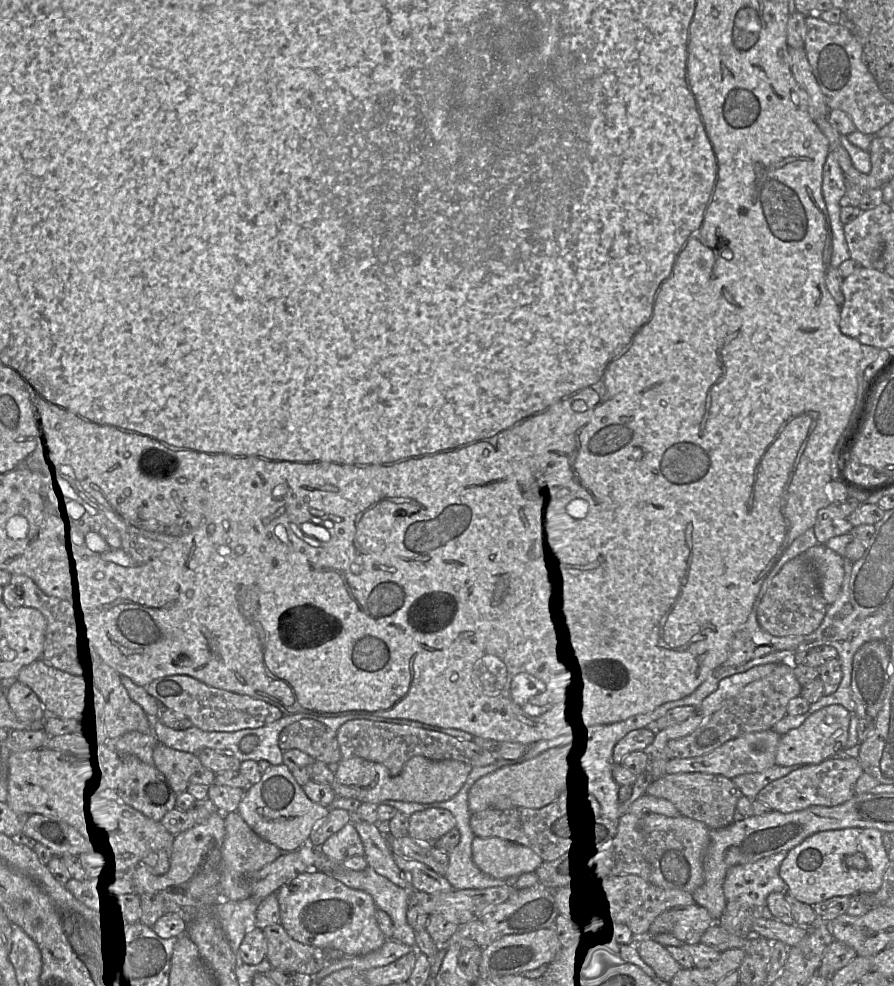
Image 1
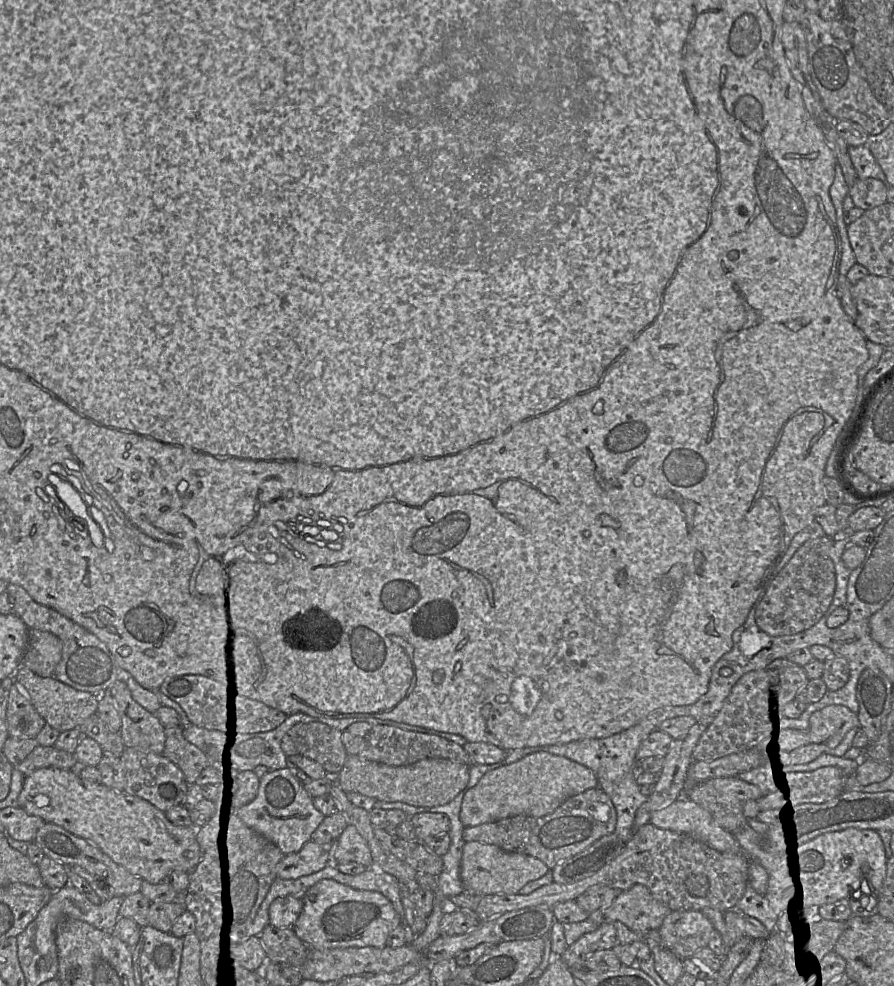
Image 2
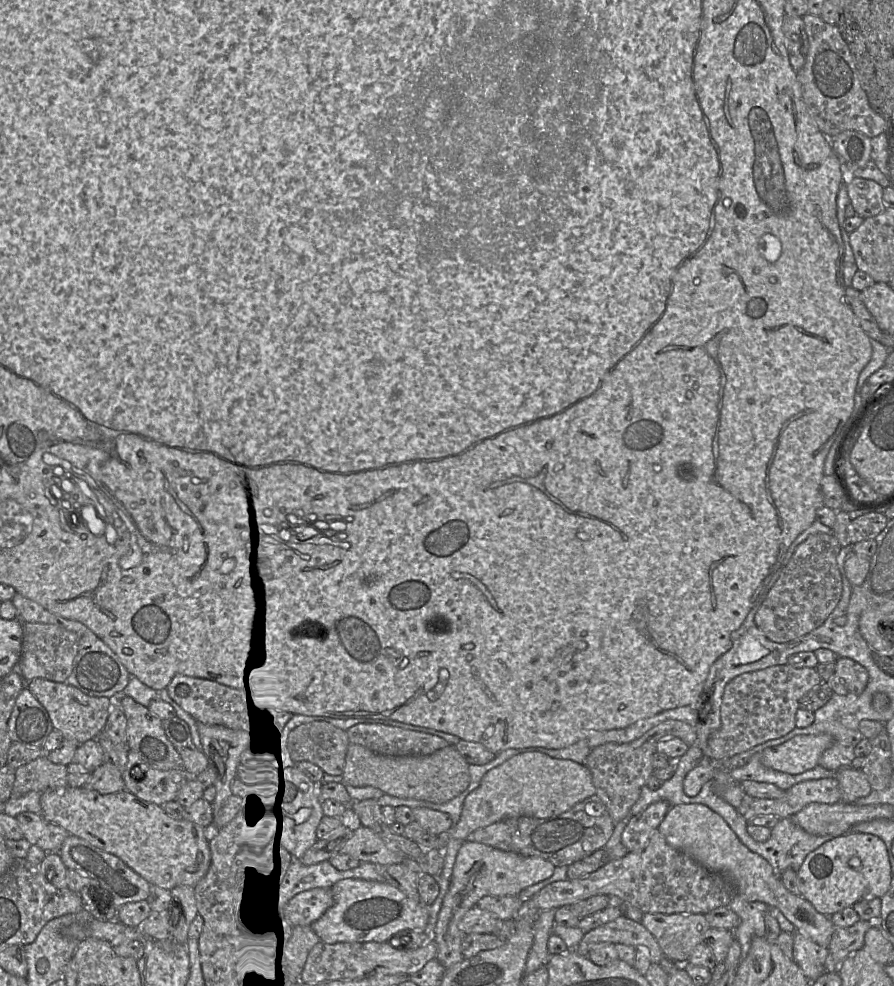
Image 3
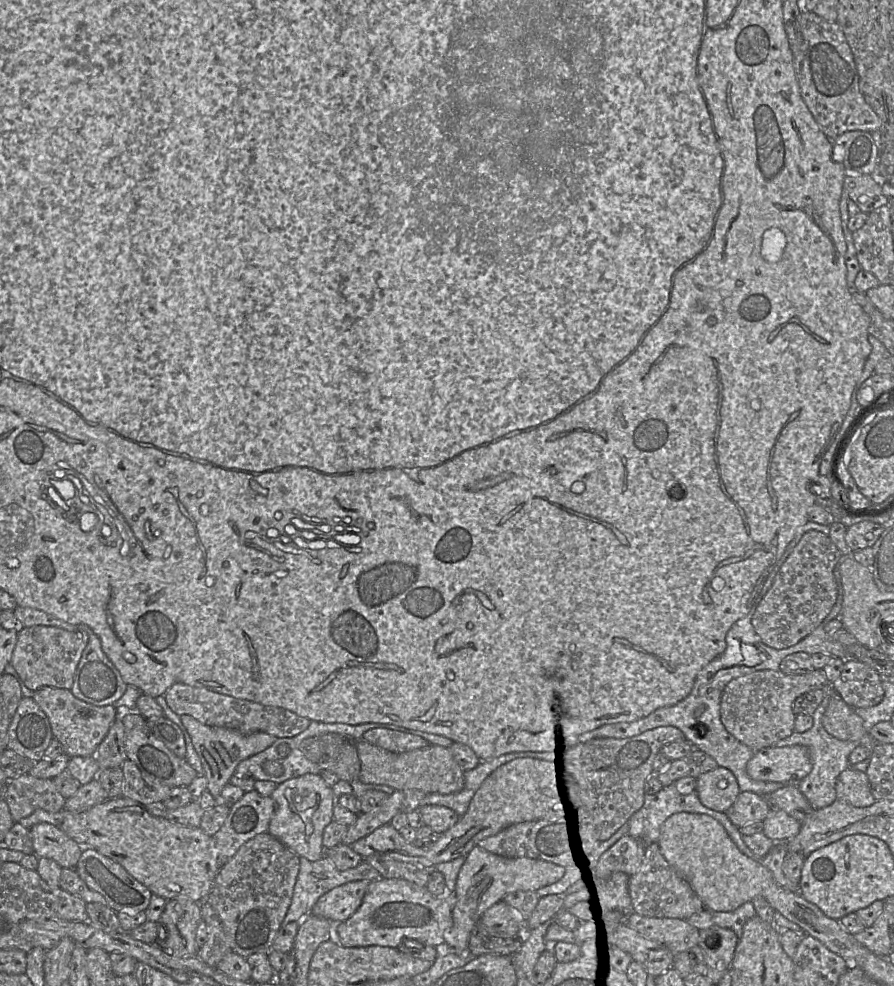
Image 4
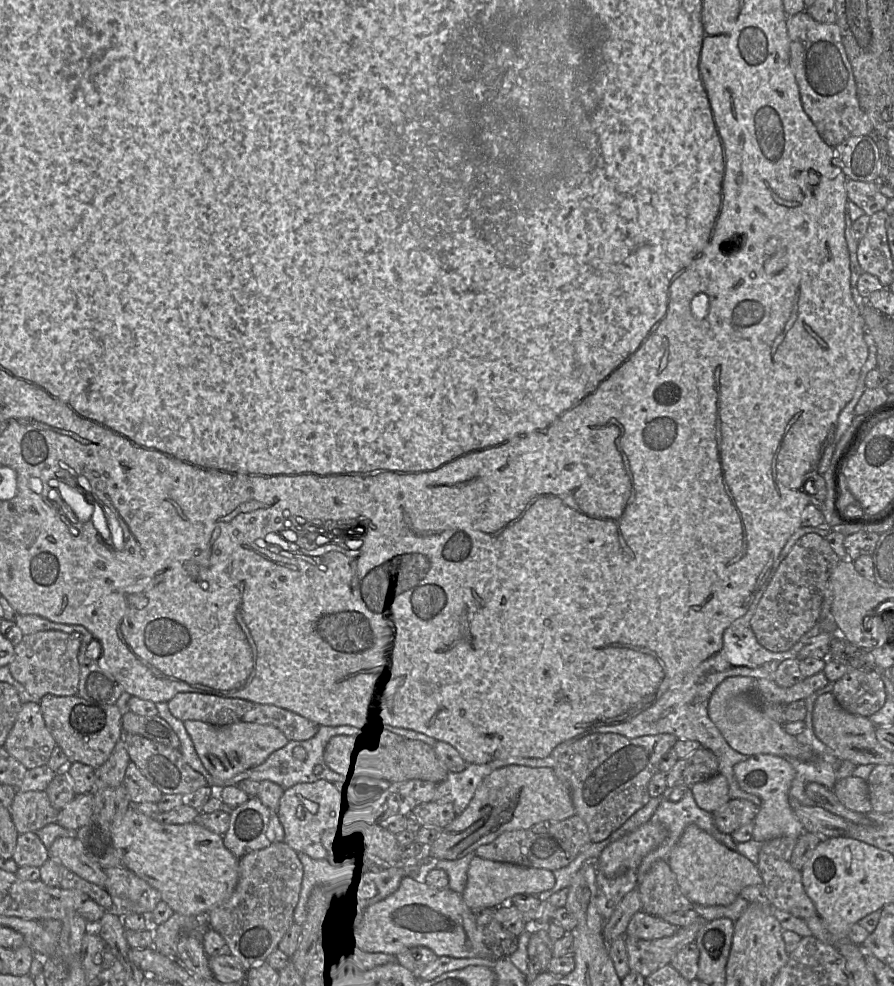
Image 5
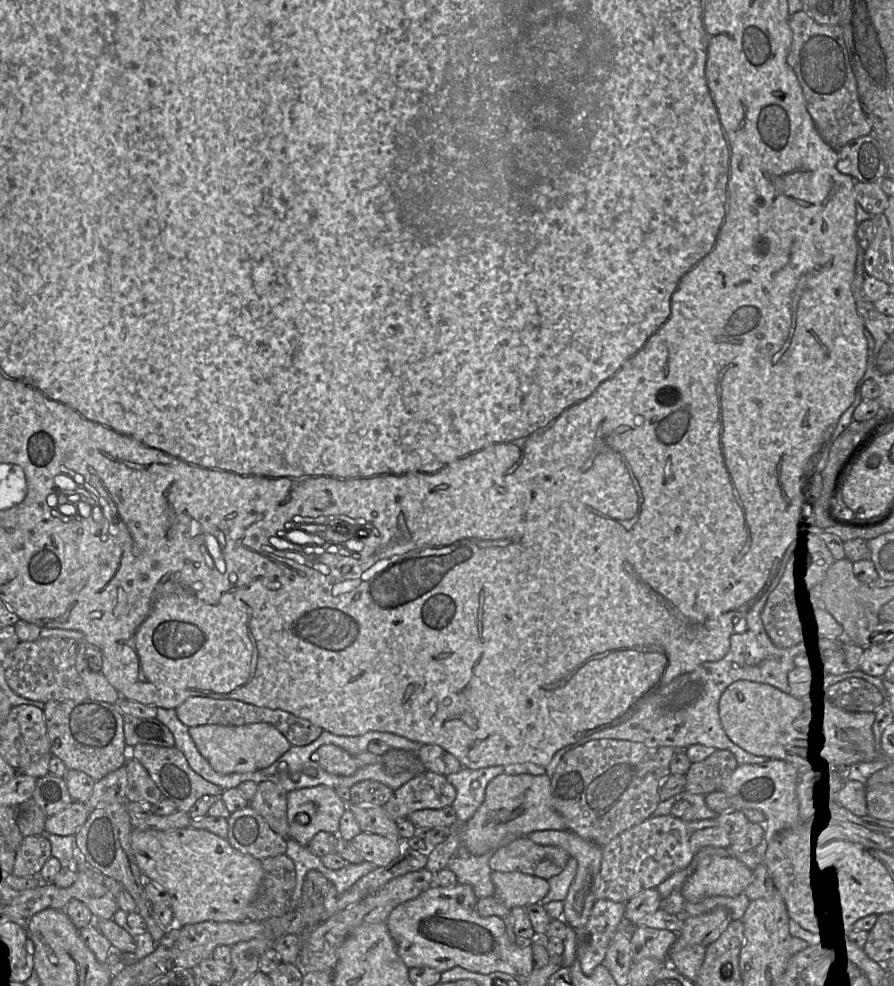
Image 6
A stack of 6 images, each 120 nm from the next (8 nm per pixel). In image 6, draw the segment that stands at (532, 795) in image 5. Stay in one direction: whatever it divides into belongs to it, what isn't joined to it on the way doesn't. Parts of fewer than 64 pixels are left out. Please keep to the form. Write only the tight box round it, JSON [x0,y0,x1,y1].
[460,774,565,855]

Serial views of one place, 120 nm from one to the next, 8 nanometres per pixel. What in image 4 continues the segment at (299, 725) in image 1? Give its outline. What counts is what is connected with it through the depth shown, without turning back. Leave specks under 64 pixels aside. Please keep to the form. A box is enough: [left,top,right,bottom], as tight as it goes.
[299,733,360,780]

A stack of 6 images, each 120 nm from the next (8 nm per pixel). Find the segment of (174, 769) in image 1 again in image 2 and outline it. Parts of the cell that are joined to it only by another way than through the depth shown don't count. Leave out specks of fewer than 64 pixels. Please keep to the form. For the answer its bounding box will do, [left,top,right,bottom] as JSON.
[162,727,208,784]

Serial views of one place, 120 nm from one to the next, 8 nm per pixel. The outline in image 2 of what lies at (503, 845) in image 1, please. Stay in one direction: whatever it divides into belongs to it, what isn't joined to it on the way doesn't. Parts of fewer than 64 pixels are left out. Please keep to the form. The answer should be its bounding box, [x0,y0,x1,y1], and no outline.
[460,841,548,895]

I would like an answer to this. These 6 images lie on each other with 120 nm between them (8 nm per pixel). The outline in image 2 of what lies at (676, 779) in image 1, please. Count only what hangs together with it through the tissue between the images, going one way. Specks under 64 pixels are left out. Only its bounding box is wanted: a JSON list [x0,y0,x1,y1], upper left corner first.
[685,777,763,833]

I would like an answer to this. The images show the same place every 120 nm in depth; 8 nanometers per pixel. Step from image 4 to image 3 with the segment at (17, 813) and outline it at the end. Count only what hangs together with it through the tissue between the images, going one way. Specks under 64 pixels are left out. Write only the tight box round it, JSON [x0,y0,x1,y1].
[12,753,67,798]

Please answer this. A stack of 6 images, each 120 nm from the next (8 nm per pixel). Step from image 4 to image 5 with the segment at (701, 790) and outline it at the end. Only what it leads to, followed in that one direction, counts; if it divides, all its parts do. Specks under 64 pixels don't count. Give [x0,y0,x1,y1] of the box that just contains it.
[690,773,731,813]

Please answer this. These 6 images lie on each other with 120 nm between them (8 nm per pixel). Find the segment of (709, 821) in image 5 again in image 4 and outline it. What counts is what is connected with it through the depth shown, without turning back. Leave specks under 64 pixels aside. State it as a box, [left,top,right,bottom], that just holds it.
[624,783,756,857]

